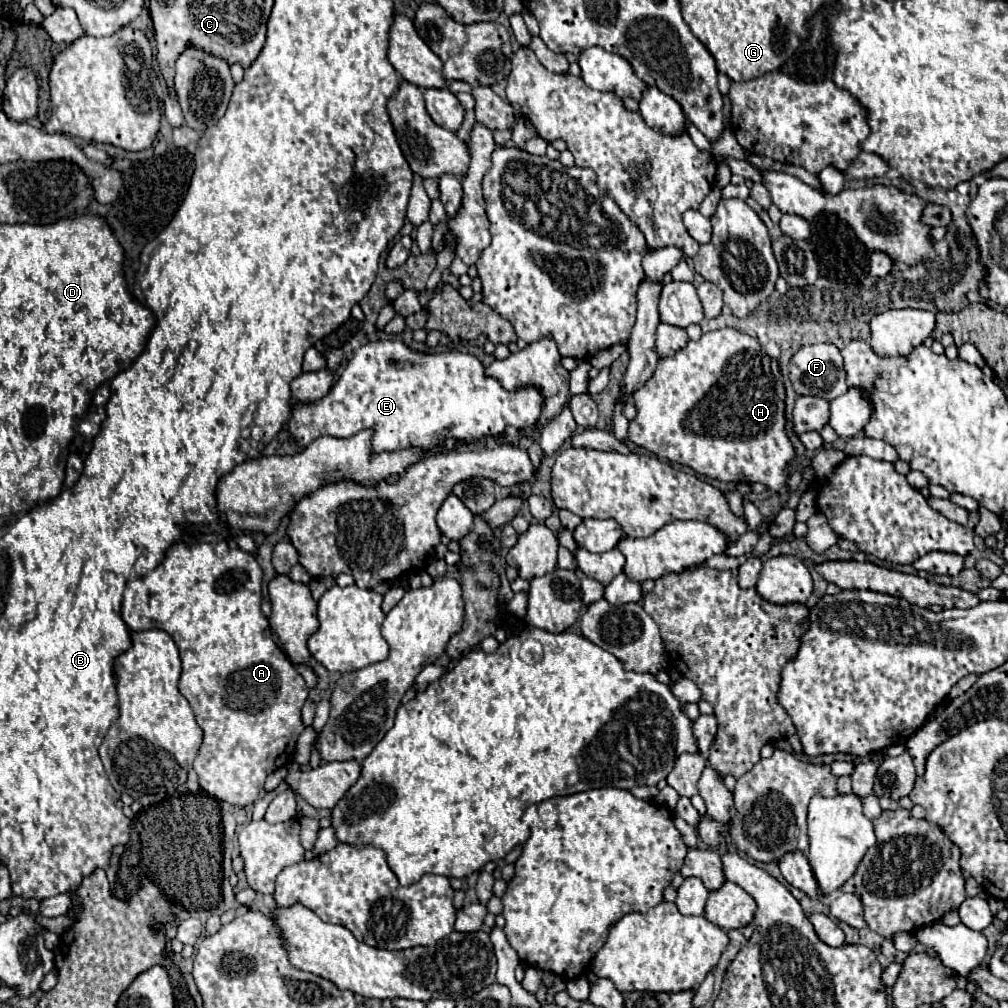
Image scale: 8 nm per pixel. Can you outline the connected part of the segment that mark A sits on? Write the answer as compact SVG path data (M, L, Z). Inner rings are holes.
M180 541L180 543L174 543L172 547L168 547L168 551L164 553L162 563L156 569L152 569L144 577L138 577L138 579L134 579L134 581L130 581L126 585L124 599L122 599L122 609L120 609L120 615L122 615L122 619L124 619L124 623L126 623L126 627L130 631L162 629L178 645L180 659L182 659L182 675L180 675L178 689L188 699L190 707L196 713L196 721L198 721L198 725L204 731L204 739L202 739L200 751L198 751L192 767L194 767L194 771L198 775L198 783L200 783L200 787L204 791L208 791L212 797L216 797L220 801L226 801L226 803L232 803L236 807L252 805L258 799L258 795L260 795L262 787L264 787L266 777L272 771L288 765L294 759L296 739L304 731L300 709L302 709L304 701L308 699L308 687L306 687L302 675L294 669L294 665L290 663L290 659L276 645L276 641L272 637L272 631L270 631L270 625L268 625L268 619L260 611L260 601L262 601L262 593L260 591L262 591L262 569L260 569L260 565L258 565L258 561L254 559L252 553L246 553L242 549L230 549L226 541L218 541L218 543L210 543L210 541Z

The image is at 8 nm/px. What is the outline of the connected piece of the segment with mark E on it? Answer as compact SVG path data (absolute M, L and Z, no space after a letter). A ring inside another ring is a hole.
M372 341L354 351L348 367L340 375L332 391L314 403L298 403L292 407L290 417L290 437L306 447L312 439L320 435L332 437L352 437L362 429L374 429L372 447L376 453L398 451L406 447L434 447L438 441L456 437L460 441L480 439L482 435L502 435L506 425L526 427L536 425L542 411L542 395L534 387L506 391L496 379L484 375L484 365L468 353L448 351L438 355L416 353L402 345L400 341Z

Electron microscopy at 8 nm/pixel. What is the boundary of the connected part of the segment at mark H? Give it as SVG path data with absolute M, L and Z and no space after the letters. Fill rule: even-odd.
M724 327L724 329L716 329L716 331L708 331L702 335L702 339L698 341L688 341L684 349L676 351L676 355L668 357L668 359L660 359L658 361L658 367L654 371L654 375L634 391L632 395L634 399L634 405L636 405L636 417L630 421L630 427L628 427L628 439L634 441L636 445L642 445L646 447L648 451L656 453L658 457L664 457L672 463L680 463L680 465L686 465L690 469L694 469L696 473L700 475L706 475L710 479L718 479L718 481L744 481L744 483L762 483L766 485L770 491L776 491L776 493L786 493L788 491L788 465L790 461L794 459L796 455L796 449L794 445L790 443L788 435L786 435L786 391L784 391L784 381L782 381L782 373L774 371L772 367L772 359L762 351L760 343L746 335L746 333L740 333L732 327Z

